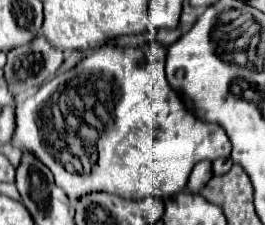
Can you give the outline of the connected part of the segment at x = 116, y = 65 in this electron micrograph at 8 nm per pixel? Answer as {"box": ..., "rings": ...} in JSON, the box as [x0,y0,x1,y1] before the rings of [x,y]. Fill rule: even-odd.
{"box":[16,41,232,201],"rings":[[[150,41],[144,47],[100,47],[76,67],[54,75],[34,95],[16,101],[16,147],[38,157],[52,171],[56,185],[64,189],[70,201],[94,191],[106,191],[134,201],[144,197],[164,199],[186,187],[188,175],[198,161],[230,157],[232,145],[226,131],[216,123],[194,117],[180,95],[168,85],[164,75],[166,47],[156,45],[156,41]]]}

